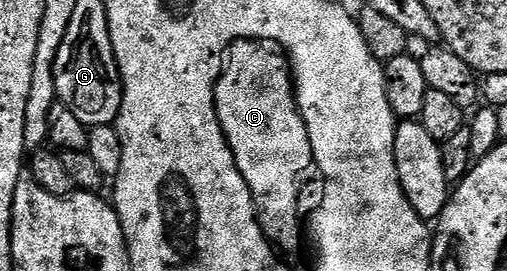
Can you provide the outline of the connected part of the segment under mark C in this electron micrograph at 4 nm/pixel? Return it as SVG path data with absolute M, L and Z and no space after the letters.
M239 39L228 49L224 70L220 73L220 80L216 83L216 112L219 123L222 125L224 136L230 145L231 152L234 153L235 164L238 165L239 172L242 173L243 180L246 181L247 188L251 191L251 200L254 201L256 220L263 235L267 237L269 243L283 254L294 252L300 245L300 223L298 221L298 179L300 175L311 170L314 160L312 157L312 146L310 145L309 131L305 128L305 121L301 117L295 95L294 76L290 70L290 64L283 54L275 46L258 39Z

